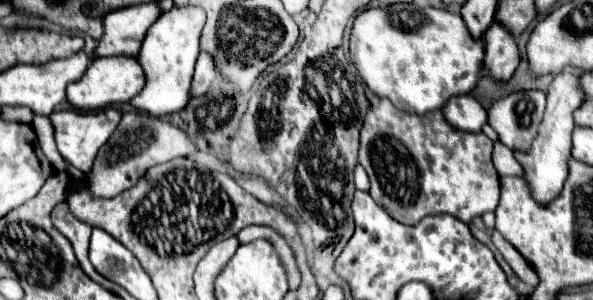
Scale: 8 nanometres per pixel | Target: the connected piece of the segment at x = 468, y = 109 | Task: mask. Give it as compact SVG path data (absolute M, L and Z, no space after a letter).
M453 96L445 106L443 114L455 128L463 128L465 132L481 132L487 122L487 110L471 96Z

